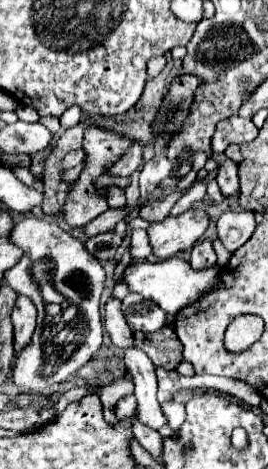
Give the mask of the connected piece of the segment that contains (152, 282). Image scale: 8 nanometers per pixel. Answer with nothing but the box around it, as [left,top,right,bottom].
[126,257,222,315]

